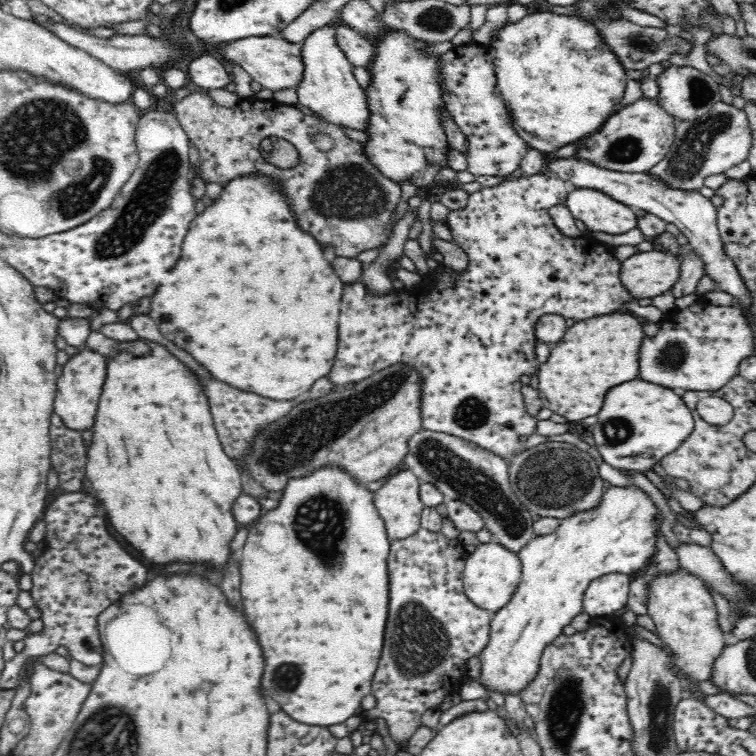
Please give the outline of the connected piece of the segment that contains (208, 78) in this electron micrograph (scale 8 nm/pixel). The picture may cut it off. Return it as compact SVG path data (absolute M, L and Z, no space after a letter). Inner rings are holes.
M214 54L192 57L192 62L188 64L191 82L203 90L226 89L229 83L234 82L234 76L226 72L222 64Z

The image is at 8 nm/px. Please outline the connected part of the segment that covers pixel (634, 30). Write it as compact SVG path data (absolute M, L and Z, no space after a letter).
M623 16L620 19L592 20L592 22L596 25L600 37L604 38L604 42L612 48L614 55L618 57L625 69L644 70L651 64L668 60L676 52L687 54L688 56L694 47L693 43L688 43L681 37L676 37L675 31L678 30L676 28L666 27L666 29L662 29L638 26L638 24L633 24L630 20L624 19Z

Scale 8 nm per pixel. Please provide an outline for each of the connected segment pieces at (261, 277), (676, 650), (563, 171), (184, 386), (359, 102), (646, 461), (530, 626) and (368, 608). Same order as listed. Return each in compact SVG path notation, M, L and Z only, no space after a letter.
M256 173L228 182L223 186L219 196L212 201L212 205L207 206L202 213L194 217L183 240L180 260L176 262L176 266L172 266L172 270L168 270L166 284L158 284L150 297L151 310L148 315L158 325L164 338L168 338L178 348L192 354L216 380L222 380L234 388L277 401L297 399L304 393L308 393L318 378L326 376L331 371L339 341L338 314L342 306L343 282L340 282L340 277L334 274L330 262L324 258L320 244L308 232L302 232L298 228L292 209L276 181Z
M681 567L680 572L658 573L649 582L647 595L647 614L654 621L659 637L673 652L673 657L671 657L673 665L676 665L680 671L684 671L690 679L700 682L708 680L711 677L715 660L724 650L726 642L724 641L724 633L718 625L718 614L716 613L714 599L706 589L704 581L694 577L692 573L688 573Z
M547 155L545 172L551 176L556 176L563 181L572 181L576 188L596 189L606 193L614 200L624 203L633 209L642 208L647 213L653 214L666 223L672 223L681 230L681 233L688 239L688 246L698 253L700 261L704 261L704 274L714 279L719 284L719 289L732 294L739 299L747 318L751 315L751 296L749 290L744 286L742 277L733 260L727 255L725 244L721 239L717 228L716 206L712 205L710 199L704 197L699 191L687 191L674 189L664 181L660 181L654 175L648 173L614 172L599 166L594 166L585 158L556 158L555 155Z
M142 338L135 341L120 341L116 347L115 357L107 357L106 378L92 428L94 437L87 450L86 478L90 478L90 482L92 482L94 490L96 490L96 496L102 500L112 528L120 536L124 536L128 540L128 544L134 550L138 550L142 554L142 558L148 560L148 562L154 562L154 564L170 564L170 562L196 562L196 564L200 564L202 562L202 566L212 564L214 570L220 572L226 566L228 556L232 553L228 546L240 528L239 522L236 522L232 514L232 503L236 502L236 498L243 494L242 479L240 468L238 468L236 462L226 455L223 447L220 446L214 419L212 419L212 413L210 413L208 396L202 390L198 376L192 370L188 370L174 354L170 354L158 342Z
M326 25L316 29L305 38L301 46L302 62L304 63L304 72L302 73L302 82L296 87L299 103L306 108L310 108L315 114L333 125L354 128L365 132L367 122L370 116L365 90L357 82L353 73L353 66L338 46L336 41L336 27Z
M644 379L624 382L608 390L592 437L606 464L621 471L645 472L677 450L694 430L694 419L684 399L674 389Z
M630 482L628 486L607 486L606 490L604 490L604 494L602 494L602 500L600 500L600 505L596 505L594 509L585 510L568 518L563 518L560 521L559 527L556 528L552 534L544 534L544 536L535 536L523 546L518 552L517 555L521 560L521 579L516 587L515 593L512 595L510 602L506 606L503 606L492 618L490 622L490 642L484 646L484 650L480 652L479 658L481 662L481 677L479 679L469 678L467 675L464 676L464 682L478 682L480 686L482 686L483 693L485 694L484 689L490 687L498 692L501 692L504 696L506 693L516 693L519 692L527 686L527 684L536 676L540 666L540 657L543 653L544 647L547 647L551 644L552 641L555 641L563 632L562 628L566 625L570 625L572 619L575 616L578 616L580 612L583 612L583 596L588 588L588 585L592 580L596 580L596 578L600 576L604 576L604 574L634 574L638 572L641 568L644 568L651 560L652 556L656 554L656 538L658 538L659 534L658 528L660 528L661 522L656 519L656 514L659 514L658 507L656 504L652 502L652 498L644 492L644 490L640 490L639 487L636 487L634 483Z
M326 466L320 470L310 472L304 478L291 478L282 491L280 504L271 511L265 510L254 524L249 525L249 533L242 547L242 558L240 558L240 578L242 578L242 606L248 622L256 630L260 638L260 646L266 652L266 670L262 678L262 688L266 690L269 698L276 700L278 706L289 714L296 722L310 726L332 726L348 720L351 716L358 714L361 710L362 698L372 692L372 678L384 644L384 630L388 618L388 554L390 554L390 542L384 519L379 515L374 505L375 494L370 492L367 485L356 481L348 472Z

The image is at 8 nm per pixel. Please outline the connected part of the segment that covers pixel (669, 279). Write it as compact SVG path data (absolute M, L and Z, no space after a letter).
M638 251L621 262L619 277L633 298L654 298L670 290L680 276L680 261L664 251Z

